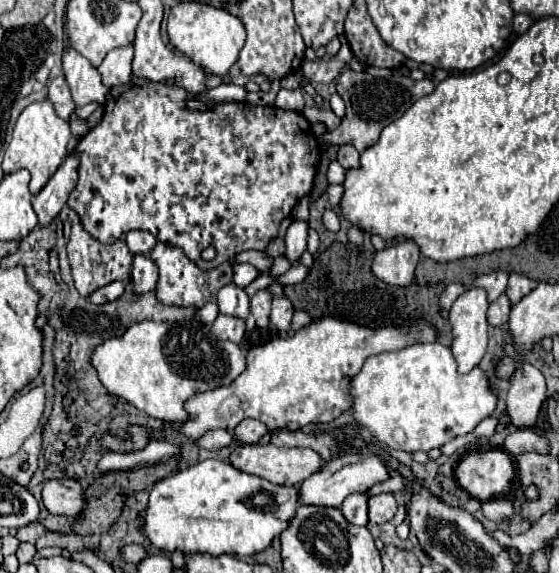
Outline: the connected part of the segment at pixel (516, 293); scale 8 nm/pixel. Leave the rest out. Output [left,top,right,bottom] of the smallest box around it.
[506,273,538,305]

